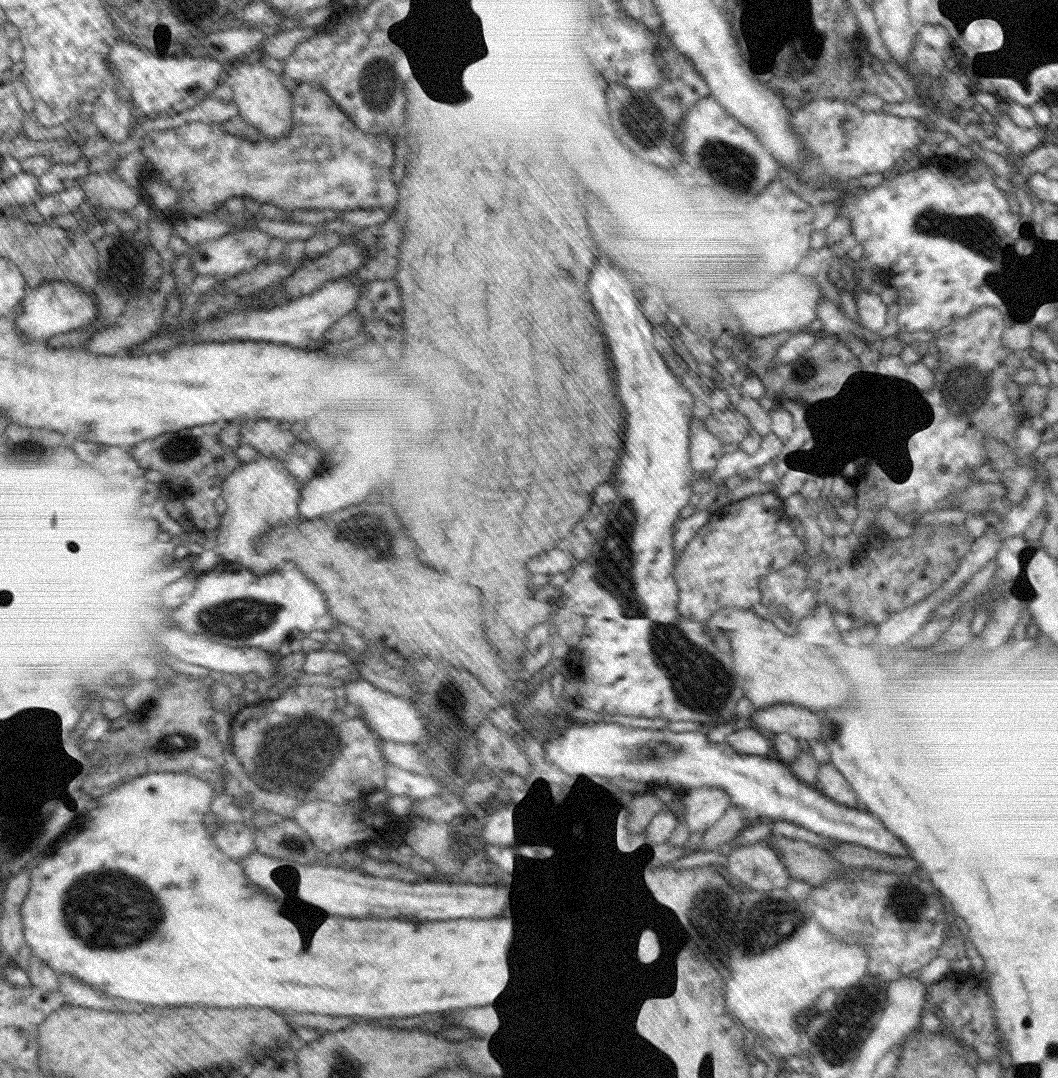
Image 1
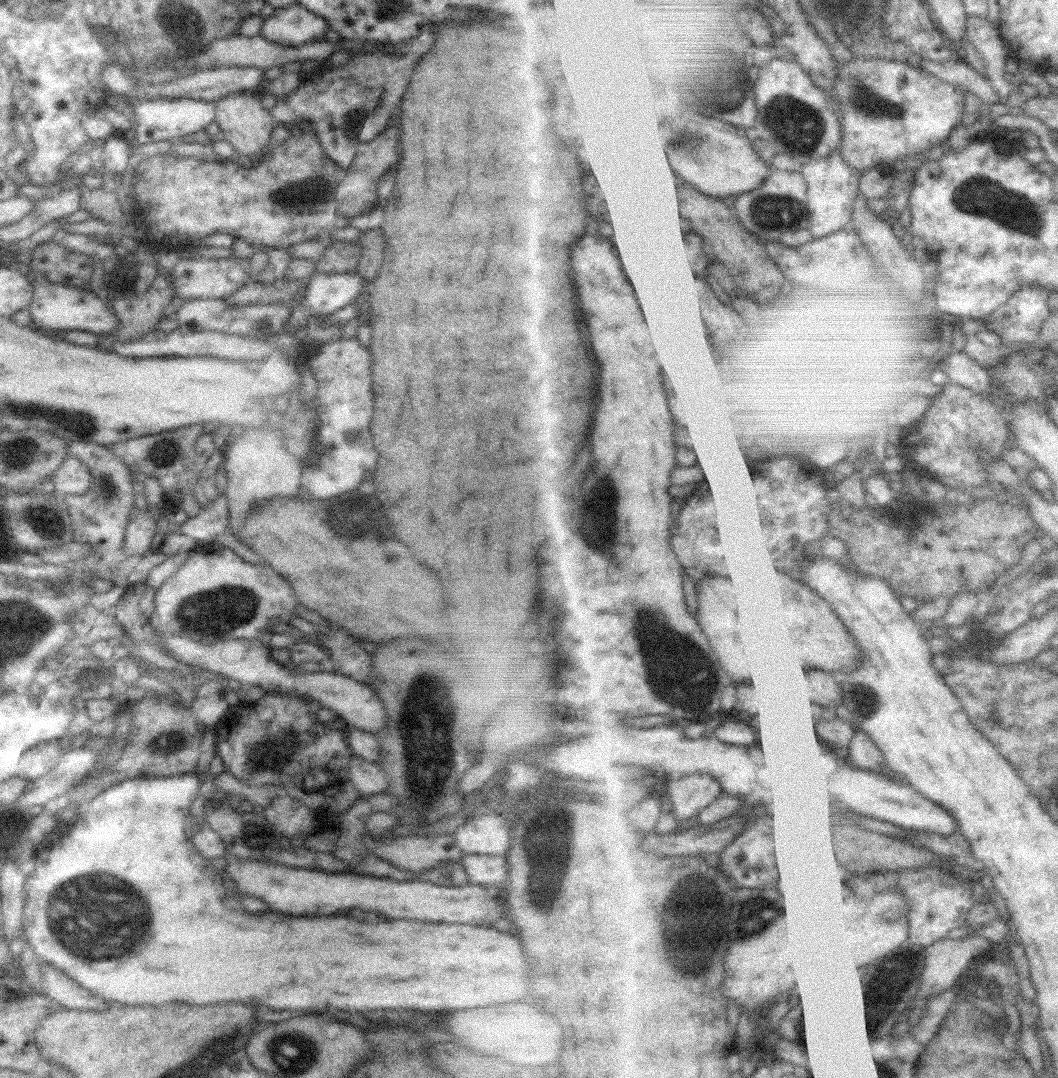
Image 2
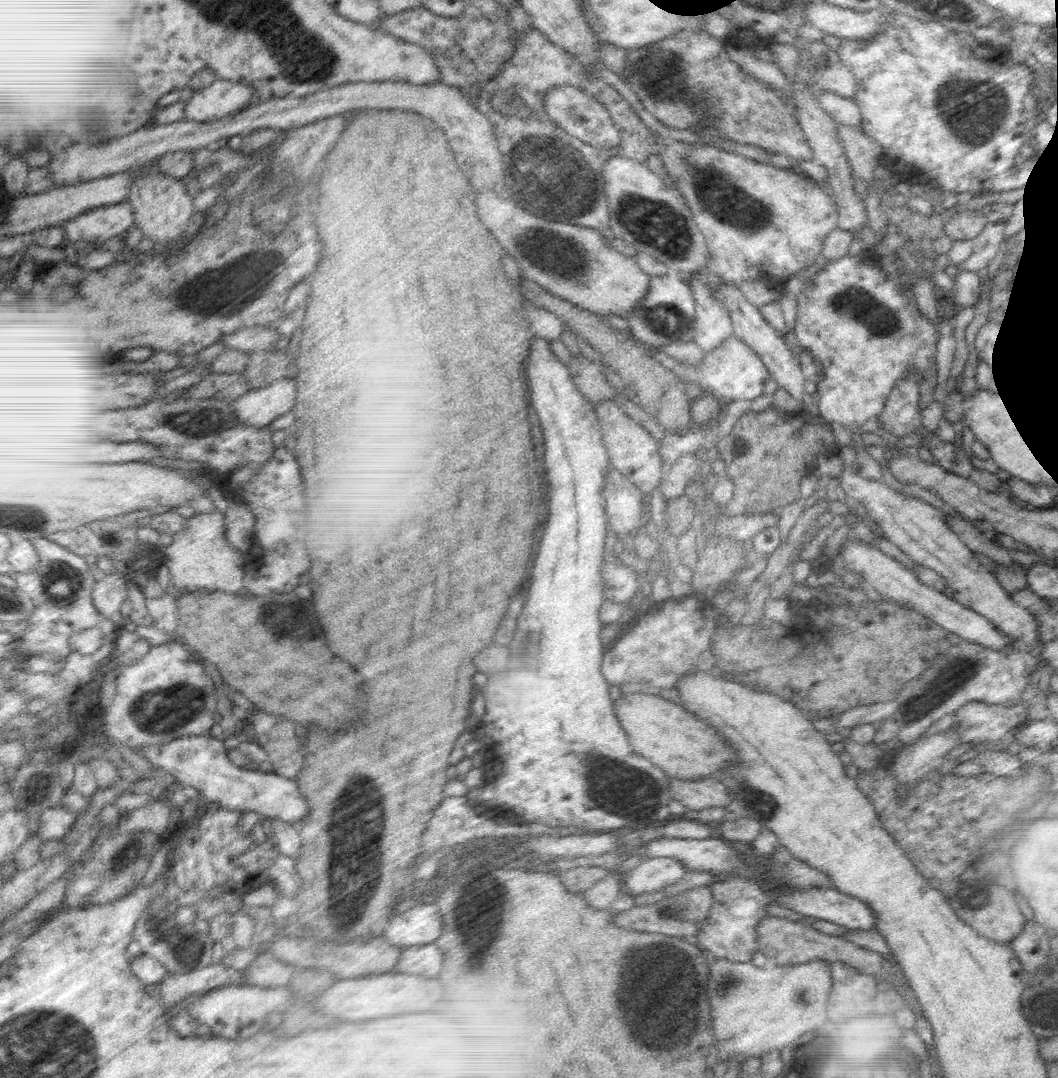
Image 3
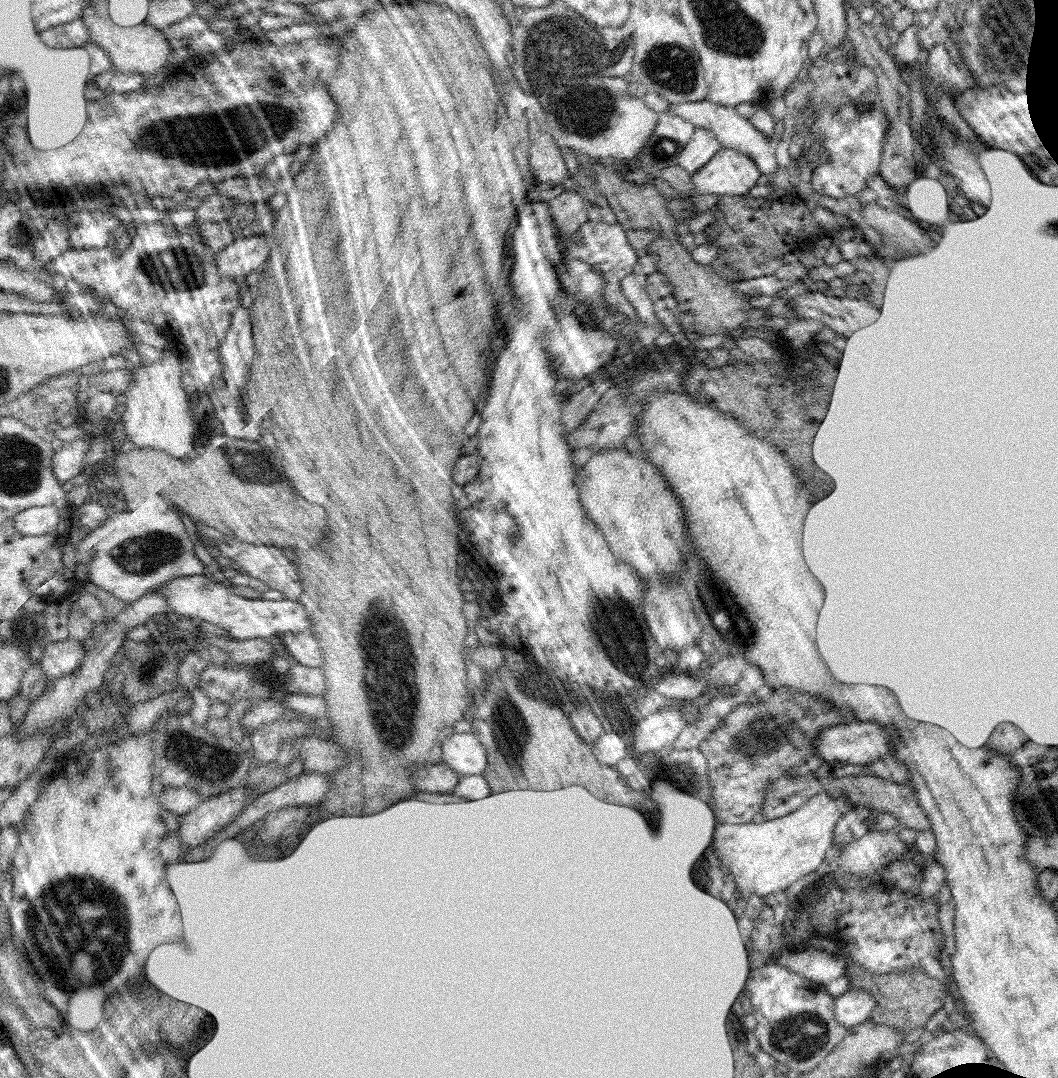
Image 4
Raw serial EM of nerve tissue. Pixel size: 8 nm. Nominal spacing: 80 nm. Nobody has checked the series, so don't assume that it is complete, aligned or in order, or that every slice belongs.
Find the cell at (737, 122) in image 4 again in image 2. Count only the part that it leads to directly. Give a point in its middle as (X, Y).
(887, 248)

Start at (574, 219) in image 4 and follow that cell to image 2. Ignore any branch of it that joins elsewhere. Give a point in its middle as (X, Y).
(692, 248)

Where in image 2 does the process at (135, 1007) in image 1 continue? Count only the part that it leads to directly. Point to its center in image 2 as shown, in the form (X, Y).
(70, 995)

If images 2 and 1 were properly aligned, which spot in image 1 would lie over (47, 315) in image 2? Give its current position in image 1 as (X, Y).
(46, 311)

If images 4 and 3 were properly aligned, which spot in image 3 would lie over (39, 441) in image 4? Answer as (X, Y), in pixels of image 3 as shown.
(83, 568)

